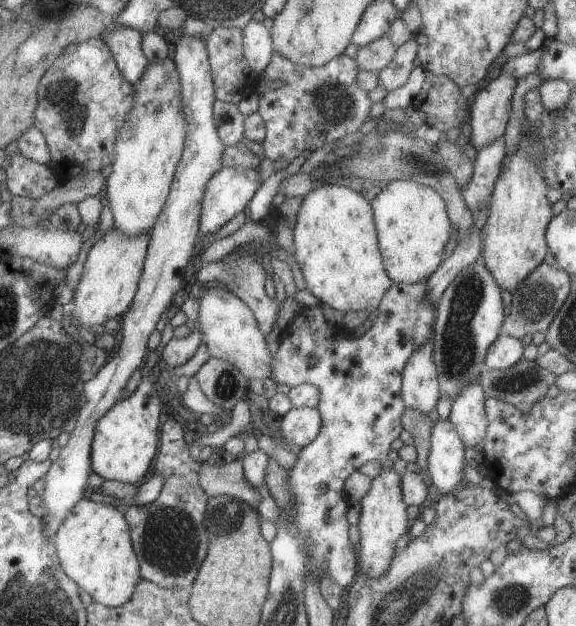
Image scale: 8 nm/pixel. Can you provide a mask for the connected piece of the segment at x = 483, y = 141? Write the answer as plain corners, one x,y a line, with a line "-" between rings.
500,75
492,80
485,89
479,89
470,99
471,134
469,143
477,152
491,145
505,133
509,113
511,113
511,98
517,80
511,76

